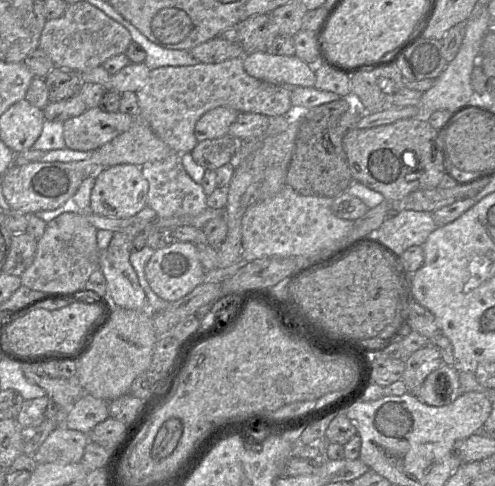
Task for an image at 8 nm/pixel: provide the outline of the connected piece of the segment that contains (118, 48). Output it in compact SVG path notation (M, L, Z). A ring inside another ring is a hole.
M77 1L69 3L65 12L59 18L47 20L45 22L38 48L50 57L54 67L59 67L80 74L101 66L108 58L114 55L125 54L131 41L132 38L129 32L120 23L116 22L90 3Z

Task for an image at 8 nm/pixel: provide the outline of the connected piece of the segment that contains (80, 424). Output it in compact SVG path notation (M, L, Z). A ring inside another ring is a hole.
M83 394L68 412L64 426L88 434L108 417L110 416L107 401Z

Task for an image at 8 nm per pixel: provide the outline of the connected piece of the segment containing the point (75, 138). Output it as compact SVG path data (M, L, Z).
M99 107L88 108L63 122L65 146L71 150L93 152L127 131L134 118L120 111L105 112Z

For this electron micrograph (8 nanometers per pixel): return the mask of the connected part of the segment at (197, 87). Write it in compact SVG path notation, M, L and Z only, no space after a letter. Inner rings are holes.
M243 57L219 63L188 66L162 66L152 69L145 85L136 91L139 116L172 151L180 156L197 144L194 127L207 111L226 106L240 112L285 115L291 109L290 88L258 80L246 73Z

